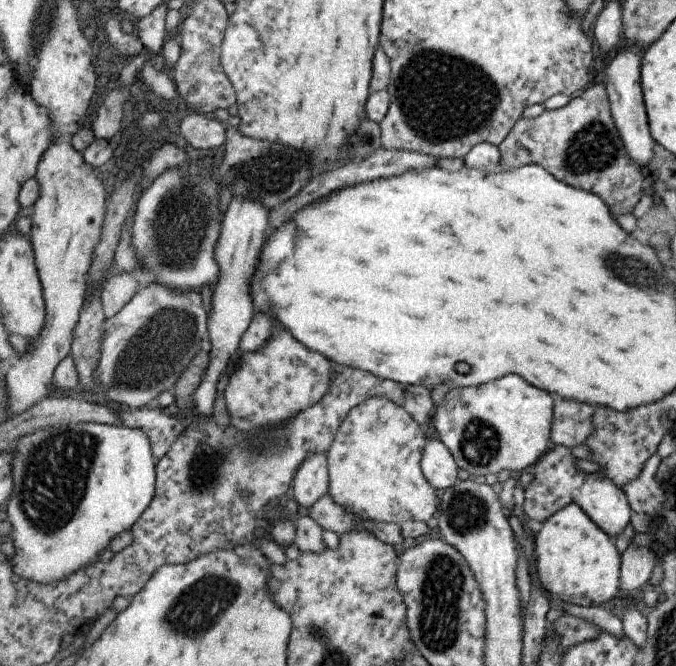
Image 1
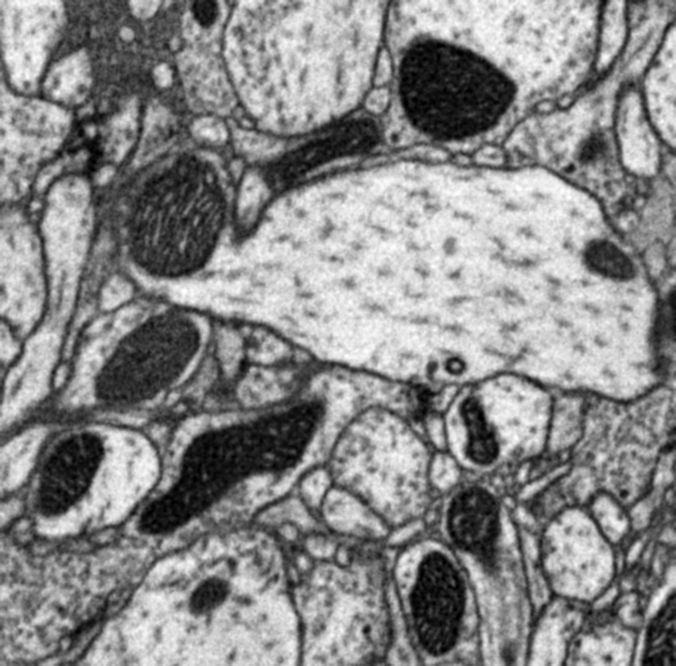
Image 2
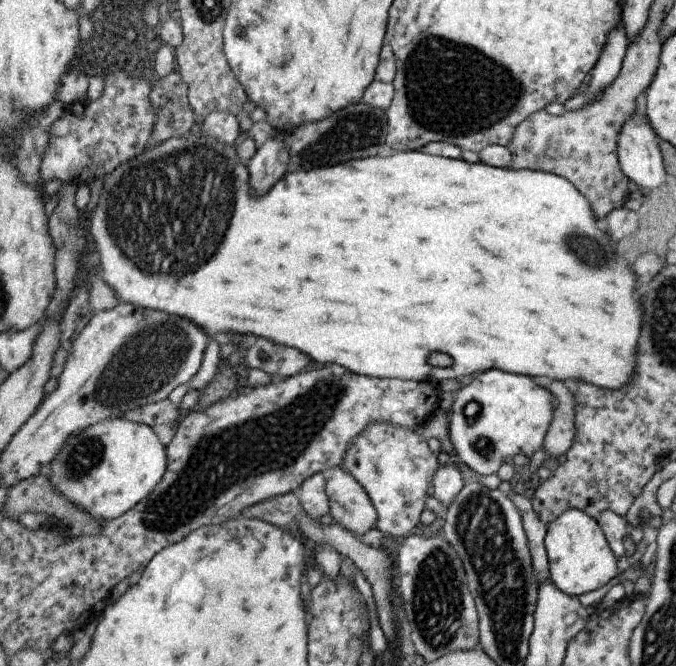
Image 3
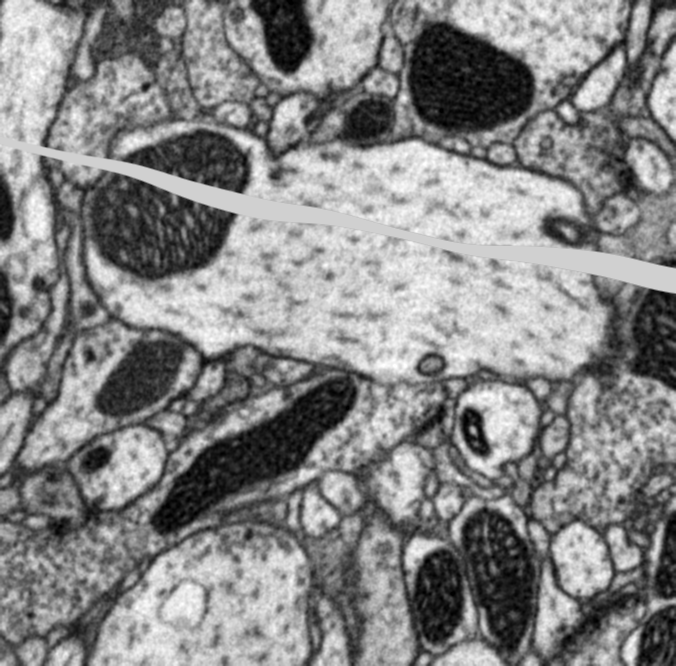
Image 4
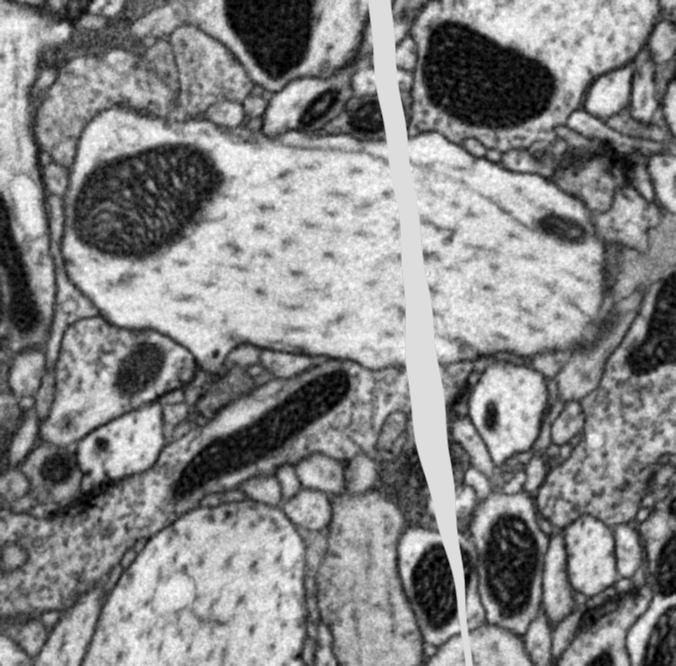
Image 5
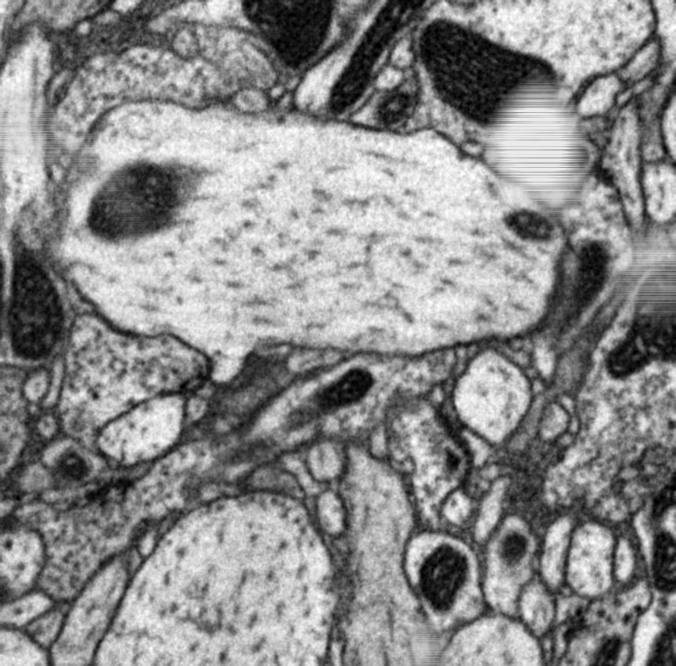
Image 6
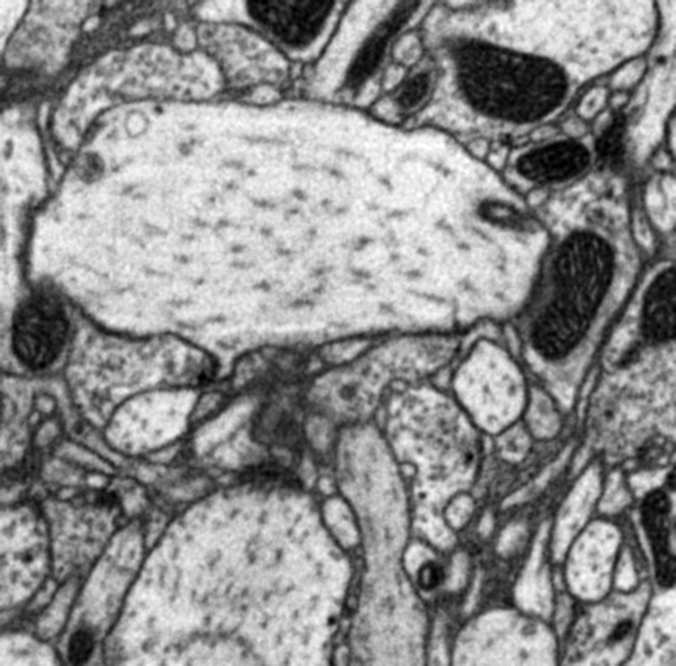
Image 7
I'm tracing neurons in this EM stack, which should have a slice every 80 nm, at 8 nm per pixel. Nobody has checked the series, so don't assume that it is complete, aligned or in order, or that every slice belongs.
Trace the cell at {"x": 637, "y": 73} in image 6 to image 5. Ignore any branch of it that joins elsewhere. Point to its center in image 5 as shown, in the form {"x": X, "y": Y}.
{"x": 664, "y": 39}

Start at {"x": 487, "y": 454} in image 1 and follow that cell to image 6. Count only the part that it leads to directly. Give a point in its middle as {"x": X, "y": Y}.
{"x": 492, "y": 397}

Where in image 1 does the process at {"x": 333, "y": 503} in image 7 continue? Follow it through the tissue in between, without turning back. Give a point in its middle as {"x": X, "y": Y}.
{"x": 311, "y": 484}

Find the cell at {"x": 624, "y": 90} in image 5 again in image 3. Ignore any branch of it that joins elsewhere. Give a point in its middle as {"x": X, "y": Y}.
{"x": 613, "y": 56}

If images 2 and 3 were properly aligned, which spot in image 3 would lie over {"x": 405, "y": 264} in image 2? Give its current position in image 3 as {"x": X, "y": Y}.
{"x": 405, "y": 264}

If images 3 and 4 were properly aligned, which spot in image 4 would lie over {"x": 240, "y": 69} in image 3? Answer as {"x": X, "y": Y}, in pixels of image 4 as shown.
{"x": 241, "y": 63}

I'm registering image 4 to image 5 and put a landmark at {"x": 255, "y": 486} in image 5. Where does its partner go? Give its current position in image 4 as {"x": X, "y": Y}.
{"x": 266, "y": 495}

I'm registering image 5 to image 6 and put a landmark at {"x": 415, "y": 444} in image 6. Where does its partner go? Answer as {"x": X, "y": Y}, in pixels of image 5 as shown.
{"x": 400, "y": 446}

